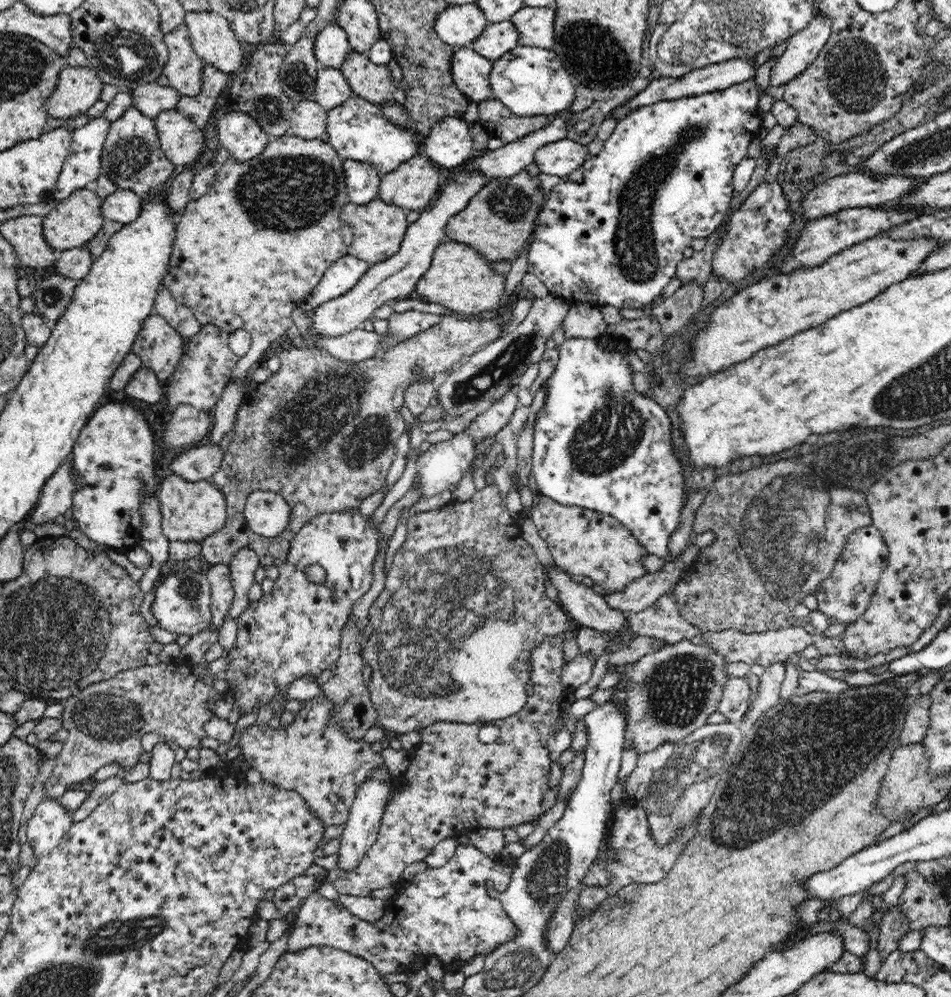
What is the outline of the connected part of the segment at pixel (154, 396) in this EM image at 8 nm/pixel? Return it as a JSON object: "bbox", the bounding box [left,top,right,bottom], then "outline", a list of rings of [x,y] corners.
{"bbox":[124,366,164,404],"outline":[[[143,366],[134,373],[133,379],[124,387],[124,392],[136,400],[158,404],[164,398],[163,386],[164,382],[154,374],[154,371]]]}

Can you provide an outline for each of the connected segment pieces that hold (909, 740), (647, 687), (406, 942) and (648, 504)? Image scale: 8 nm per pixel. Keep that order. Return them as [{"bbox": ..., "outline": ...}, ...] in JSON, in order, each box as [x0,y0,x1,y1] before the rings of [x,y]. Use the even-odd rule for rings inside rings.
[{"bbox":[899,694,932,745],"outline":[[[932,694],[920,695],[908,708],[899,741],[902,745],[923,742],[930,728],[929,710]]]},{"bbox":[610,640,731,756],"outline":[[[691,640],[658,641],[654,652],[648,652],[636,662],[610,666],[610,673],[621,675],[611,699],[622,709],[626,719],[624,748],[634,750],[637,756],[667,742],[678,746],[718,710],[724,686],[731,678],[727,673],[729,663],[709,644],[695,644]]]},{"bbox":[287,844,518,980],"outline":[[[473,844],[458,845],[454,856],[444,866],[427,867],[424,871],[413,875],[413,880],[397,891],[391,898],[390,912],[381,924],[366,922],[354,916],[339,900],[326,899],[316,890],[310,893],[296,910],[292,924],[293,931],[287,941],[287,950],[297,953],[313,946],[339,948],[370,961],[382,980],[387,975],[407,971],[412,964],[425,967],[431,956],[437,956],[447,971],[461,969],[472,956],[476,954],[486,956],[498,944],[516,937],[518,929],[495,895],[508,888],[514,866],[516,866],[516,859],[505,858],[500,854],[492,858]]]},{"bbox":[531,338,684,564],"outline":[[[573,338],[566,339],[562,346],[558,346],[560,350],[560,358],[555,367],[554,372],[549,379],[540,386],[540,400],[535,408],[535,433],[534,433],[534,450],[531,464],[531,471],[534,472],[536,478],[537,490],[544,496],[551,498],[556,502],[562,503],[564,506],[580,506],[588,510],[595,510],[598,512],[609,514],[624,525],[634,535],[650,555],[654,555],[663,559],[666,564],[674,564],[680,560],[680,555],[674,557],[668,549],[668,538],[670,534],[676,530],[678,526],[678,518],[684,506],[684,474],[682,474],[682,462],[673,450],[672,438],[672,424],[668,415],[664,413],[662,406],[658,405],[654,399],[642,395],[632,387],[632,369],[628,367],[626,360],[624,360],[624,352],[616,351],[614,344],[618,346],[618,341],[612,342],[612,351],[605,351],[605,345],[598,339],[581,339]]]}]

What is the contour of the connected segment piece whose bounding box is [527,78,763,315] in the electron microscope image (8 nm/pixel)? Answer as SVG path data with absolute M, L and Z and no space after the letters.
M752 78L723 90L714 90L697 96L686 96L675 100L660 100L655 104L640 106L633 112L621 118L616 123L613 134L606 140L604 147L598 154L586 160L582 182L564 179L556 184L549 192L537 217L537 227L533 232L533 239L528 249L528 272L535 274L541 284L545 284L550 295L563 298L570 302L587 302L591 304L612 304L628 315L634 308L642 308L644 304L652 302L664 286L670 282L677 271L678 263L684 259L684 249L690 246L696 238L708 238L720 224L730 207L733 198L732 174L738 163L749 156L749 148L756 137L759 137L763 127L762 112L759 101L762 97L756 78Z

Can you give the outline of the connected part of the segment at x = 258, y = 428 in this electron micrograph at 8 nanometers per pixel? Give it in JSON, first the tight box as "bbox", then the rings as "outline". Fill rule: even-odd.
{"bbox":[201,311,511,569],"outline":[[[508,311],[502,316],[499,316],[495,320],[473,320],[468,321],[467,318],[459,318],[452,316],[442,316],[440,322],[431,326],[428,330],[416,334],[416,336],[410,337],[407,340],[403,340],[400,344],[397,344],[396,348],[387,355],[384,359],[368,359],[360,362],[360,364],[352,364],[347,362],[342,362],[332,356],[325,353],[324,350],[312,347],[312,348],[295,348],[289,345],[284,345],[278,349],[275,353],[281,360],[281,365],[278,371],[274,372],[272,376],[263,383],[258,384],[254,390],[250,390],[248,394],[244,397],[242,404],[237,410],[237,419],[235,422],[234,434],[231,441],[228,444],[229,453],[224,460],[221,461],[219,466],[219,471],[211,479],[211,483],[215,485],[218,490],[222,491],[227,502],[227,519],[225,525],[217,530],[212,536],[205,538],[201,543],[201,554],[204,560],[211,565],[229,565],[232,562],[234,556],[239,552],[240,549],[248,547],[255,550],[255,553],[259,557],[260,565],[263,569],[267,567],[280,567],[286,560],[288,560],[288,554],[290,554],[290,548],[292,548],[292,540],[294,540],[294,535],[300,532],[300,529],[309,523],[315,516],[331,513],[331,512],[344,512],[344,511],[358,511],[360,504],[363,500],[366,500],[369,496],[372,496],[375,492],[380,490],[386,482],[386,477],[388,470],[394,462],[396,445],[398,438],[402,434],[406,433],[406,422],[402,419],[402,415],[398,411],[398,408],[404,404],[404,390],[406,386],[416,378],[414,375],[414,366],[419,364],[423,368],[423,374],[425,378],[432,378],[434,374],[438,372],[448,372],[453,370],[458,366],[461,361],[473,356],[476,352],[485,348],[490,342],[494,342],[498,336],[500,336],[500,330],[502,324],[507,320],[510,320],[511,313]],[[270,490],[281,494],[293,508],[293,515],[290,515],[289,526],[286,530],[282,532],[281,535],[273,536],[273,538],[268,538],[256,534],[250,527],[247,526],[245,516],[243,515],[243,510],[245,507],[246,499],[251,492],[254,491],[266,491]]]}

